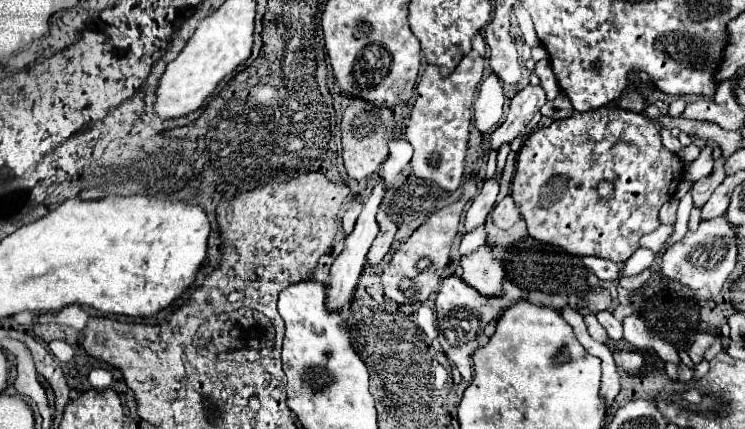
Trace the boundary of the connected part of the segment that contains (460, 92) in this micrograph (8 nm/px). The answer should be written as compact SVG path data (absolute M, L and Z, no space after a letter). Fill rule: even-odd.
M471 51L461 59L461 63L449 77L441 77L439 67L427 65L425 73L417 83L417 99L411 109L411 119L405 131L407 141L415 149L411 167L419 179L435 181L445 191L455 191L463 177L463 159L473 117L471 109L483 71L485 59L479 53Z

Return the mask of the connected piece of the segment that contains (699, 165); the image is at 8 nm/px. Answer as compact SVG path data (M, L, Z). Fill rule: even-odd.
M705 145L705 147L701 149L701 155L699 155L693 163L685 165L685 181L695 183L695 181L703 179L707 173L711 173L711 169L713 169L711 147L709 147L709 145Z

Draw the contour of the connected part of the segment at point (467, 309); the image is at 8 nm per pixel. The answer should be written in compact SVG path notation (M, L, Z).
M449 275L443 279L443 285L437 293L435 307L437 307L437 329L439 329L439 343L449 357L451 363L455 363L457 371L461 373L463 381L469 381L473 377L473 367L471 367L471 355L479 347L477 337L483 333L483 329L501 317L501 313L513 305L519 299L517 287L511 283L503 285L503 297L483 297L481 293L475 293L461 277Z

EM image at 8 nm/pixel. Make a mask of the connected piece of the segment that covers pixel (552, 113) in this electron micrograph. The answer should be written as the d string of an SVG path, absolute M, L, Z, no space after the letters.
M561 93L557 99L553 99L553 101L547 101L543 107L541 107L541 113L545 115L545 117L549 117L549 119L553 119L553 121L557 121L557 119L567 119L567 117L571 117L573 115L573 105L571 105L571 101L569 101L569 97L565 95L565 93Z

